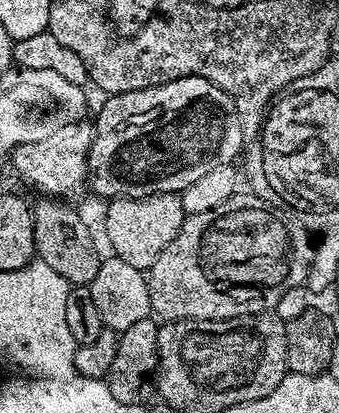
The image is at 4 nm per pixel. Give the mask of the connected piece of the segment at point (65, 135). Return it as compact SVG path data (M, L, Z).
M80 121L70 123L69 125L61 125L61 129L53 129L53 133L49 133L49 137L45 137L41 141L33 141L21 145L17 152L19 158L19 175L27 183L32 183L37 190L43 191L44 196L58 197L63 201L75 201L82 191L85 191L85 172L87 169L87 154L91 148L91 142L95 136L95 128L90 122Z

